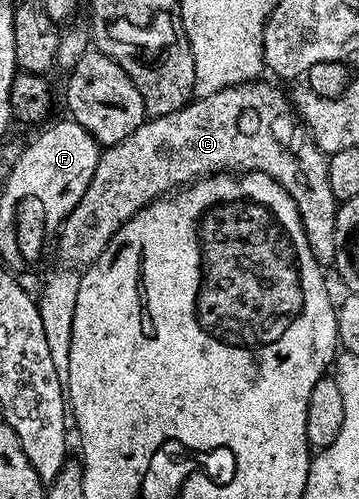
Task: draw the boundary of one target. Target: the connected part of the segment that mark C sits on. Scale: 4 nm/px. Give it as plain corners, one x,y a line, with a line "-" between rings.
265,80
232,85
223,91
215,91
215,95
197,97
179,111
171,111
171,115
149,117
135,131
131,131
123,143
108,146
95,167
95,175
91,175
87,191
83,191
83,199
79,199
71,215
67,215
56,238
56,248
61,248
62,255
69,260
66,262
77,267
92,265
127,219
134,217
145,205
160,201
162,197
202,177
214,173
266,173
284,187
287,195
291,195
301,216
307,243
317,262
323,267
332,266
335,262
335,219
339,202
335,195
331,195
331,183
327,183
329,158
309,136
287,93
272,85
277,84
272,80

